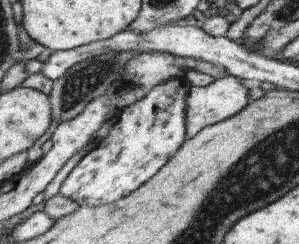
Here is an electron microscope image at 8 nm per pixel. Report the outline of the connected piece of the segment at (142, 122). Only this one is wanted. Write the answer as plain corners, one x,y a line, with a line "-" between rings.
186,76
172,78
160,86
156,86
146,98
127,106
119,115
118,122
111,128
107,137
96,144
96,147
86,153
78,164
69,172
61,185
62,196
75,200
81,206
104,206
114,200
130,196
142,184
146,184
152,176
156,176
184,146
188,140
186,134
186,108
192,84

